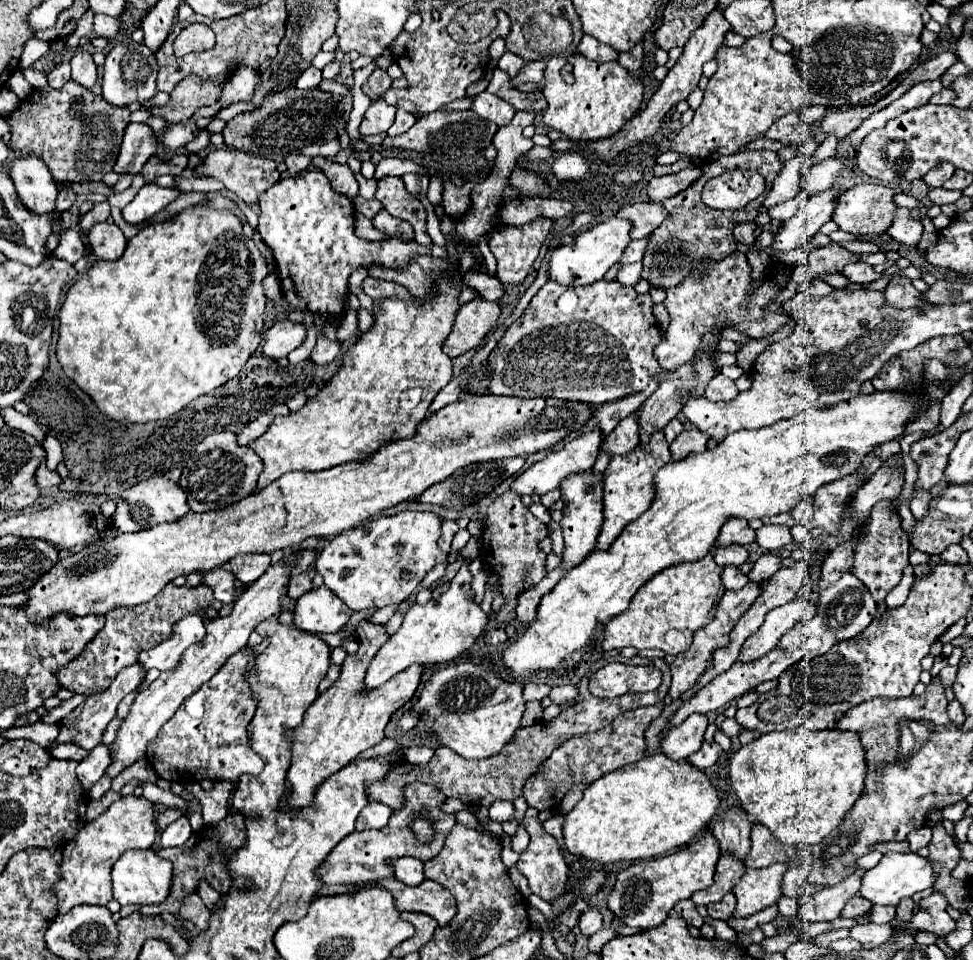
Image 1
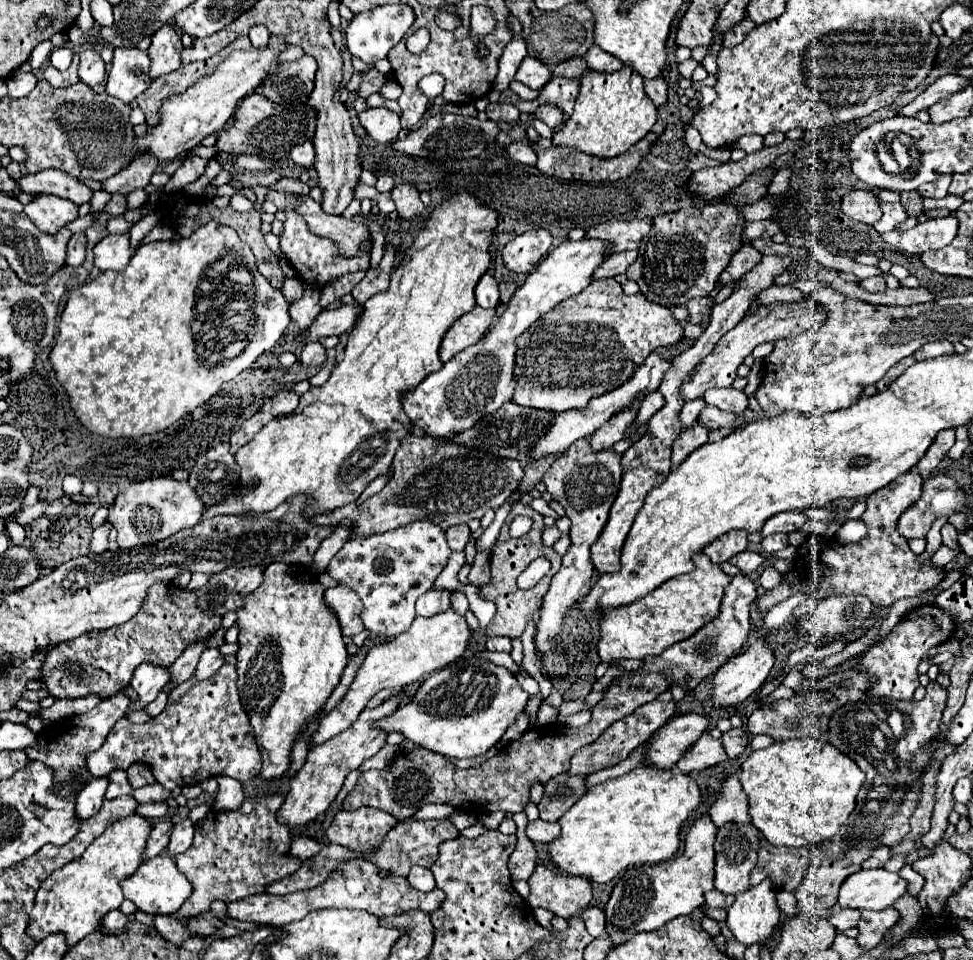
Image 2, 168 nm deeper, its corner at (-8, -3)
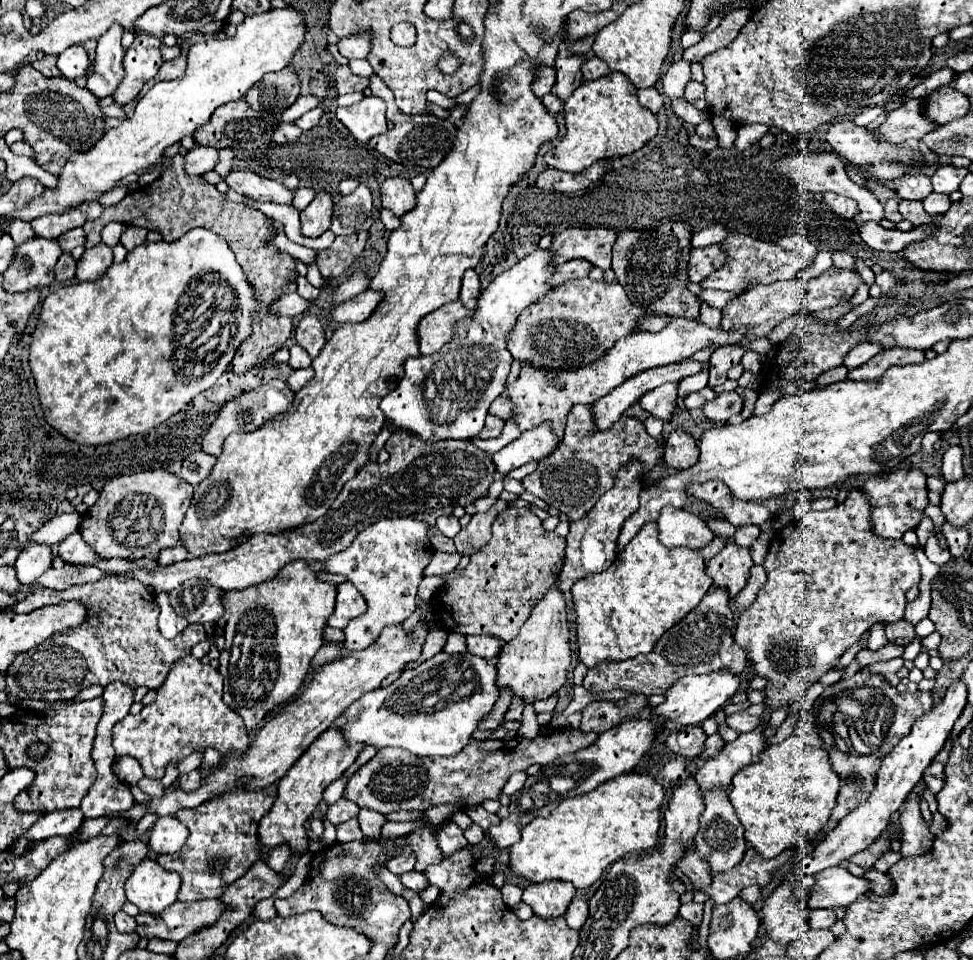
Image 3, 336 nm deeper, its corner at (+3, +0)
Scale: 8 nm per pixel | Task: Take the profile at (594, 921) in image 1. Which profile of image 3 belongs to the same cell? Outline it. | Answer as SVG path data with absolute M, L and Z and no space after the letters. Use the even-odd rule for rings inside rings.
M575 898L575 900L569 904L567 912L565 912L565 920L567 920L569 928L579 930L579 928L583 926L583 922L587 920L587 914L589 914L589 912L587 912L587 900Z

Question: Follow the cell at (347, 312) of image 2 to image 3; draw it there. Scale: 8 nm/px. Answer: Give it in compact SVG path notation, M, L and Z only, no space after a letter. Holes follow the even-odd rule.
M367 288L365 292L361 292L359 296L339 304L337 308L331 310L331 320L345 324L345 322L363 322L371 316L371 312L375 310L375 306L383 300L383 292L371 290Z

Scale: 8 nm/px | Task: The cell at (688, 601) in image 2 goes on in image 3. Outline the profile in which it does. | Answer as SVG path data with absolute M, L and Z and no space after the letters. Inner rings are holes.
M647 522L635 538L617 554L617 560L599 574L589 574L575 580L571 594L573 606L577 612L577 644L579 660L587 668L595 668L601 662L609 660L629 660L637 654L647 654L655 646L655 640L675 626L687 612L691 612L699 600L711 588L711 578L705 574L705 562L697 550L691 548L667 548L659 542L657 524Z

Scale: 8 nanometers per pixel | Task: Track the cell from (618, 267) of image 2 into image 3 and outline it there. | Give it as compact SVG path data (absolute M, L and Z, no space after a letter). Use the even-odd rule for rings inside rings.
M569 260L569 262L557 266L555 274L547 280L547 284L549 284L549 286L555 286L555 284L563 284L563 282L573 280L573 278L583 278L583 276L589 274L591 268L593 268L593 266L587 264L585 260Z

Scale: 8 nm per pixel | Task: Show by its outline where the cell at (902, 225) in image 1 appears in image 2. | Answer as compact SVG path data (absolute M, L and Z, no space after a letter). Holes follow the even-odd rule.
M882 203L882 219L874 225L874 229L878 233L888 233L888 231L894 231L900 223L904 223L908 219L906 215L906 209L902 203Z

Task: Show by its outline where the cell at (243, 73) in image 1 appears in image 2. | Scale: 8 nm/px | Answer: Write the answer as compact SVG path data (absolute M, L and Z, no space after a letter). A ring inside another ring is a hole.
M262 25L252 27L248 37L250 37L250 41L252 41L252 45L254 45L256 49L266 49L266 47L270 45L270 33L268 33L268 29L262 27Z

